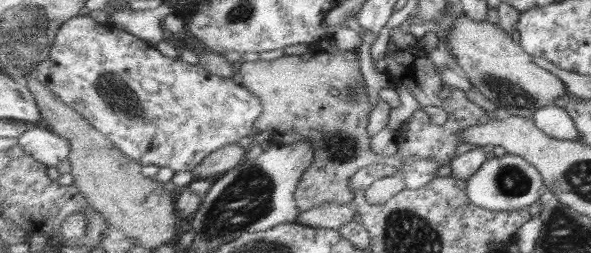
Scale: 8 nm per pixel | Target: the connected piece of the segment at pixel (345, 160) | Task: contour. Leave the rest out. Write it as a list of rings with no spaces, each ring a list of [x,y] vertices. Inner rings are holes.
[[[331,44],[325,46],[325,50],[319,50],[317,60],[307,60],[302,55],[283,55],[272,61],[240,61],[236,64],[237,72],[241,75],[241,82],[245,88],[255,92],[260,97],[264,111],[256,122],[256,128],[269,133],[271,145],[288,145],[299,143],[302,140],[309,141],[314,148],[315,159],[313,165],[309,166],[308,172],[301,179],[300,187],[296,191],[297,207],[300,212],[309,211],[327,202],[338,204],[351,204],[354,202],[356,194],[353,193],[353,176],[367,165],[393,165],[397,168],[395,176],[377,180],[366,193],[366,198],[373,205],[383,205],[387,201],[397,196],[399,192],[407,188],[403,182],[403,161],[401,157],[394,155],[377,155],[371,151],[371,136],[368,126],[371,111],[375,108],[369,102],[369,96],[365,91],[365,78],[361,74],[361,64],[357,60],[347,60],[347,56],[338,48]],[[351,89],[355,89],[358,94],[352,96]]]

